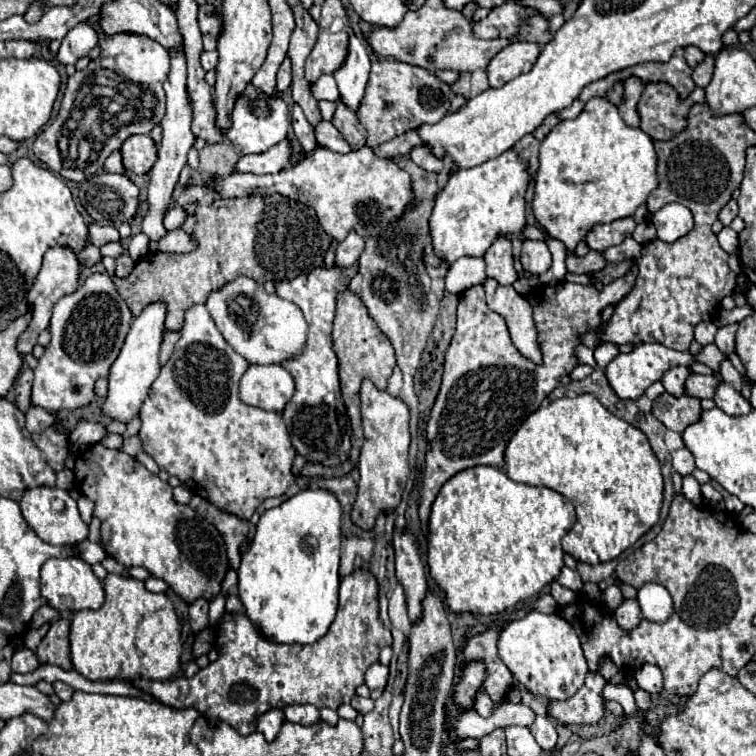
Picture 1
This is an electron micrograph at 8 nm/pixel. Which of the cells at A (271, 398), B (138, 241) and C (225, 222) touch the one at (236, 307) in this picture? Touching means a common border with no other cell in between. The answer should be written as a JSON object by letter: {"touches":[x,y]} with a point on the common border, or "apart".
{"A":{"touches":[265,363]},"B":"apart","C":{"touches":[234,279]}}

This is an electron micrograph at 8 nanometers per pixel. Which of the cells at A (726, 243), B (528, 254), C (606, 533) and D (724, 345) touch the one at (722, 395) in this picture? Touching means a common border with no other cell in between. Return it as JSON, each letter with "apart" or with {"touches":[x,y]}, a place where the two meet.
{"A":"apart","B":"apart","C":"apart","D":"apart"}

